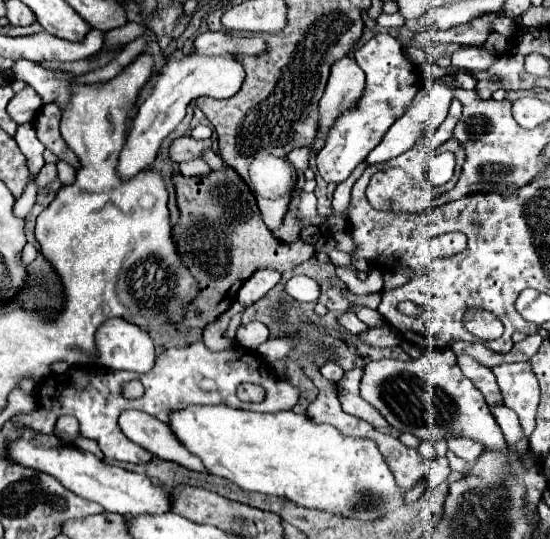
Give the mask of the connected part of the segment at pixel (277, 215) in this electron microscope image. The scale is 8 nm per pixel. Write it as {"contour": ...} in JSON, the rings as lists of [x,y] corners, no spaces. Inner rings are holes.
{"contour":[[[282,197],[277,200],[258,198],[257,205],[262,212],[262,220],[270,230],[276,230],[282,224],[288,202],[290,202],[290,197]]]}

